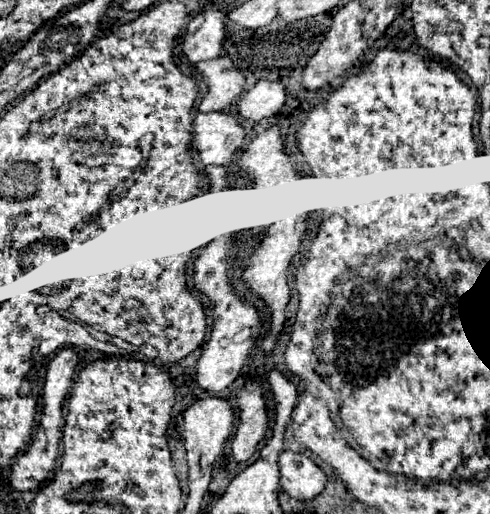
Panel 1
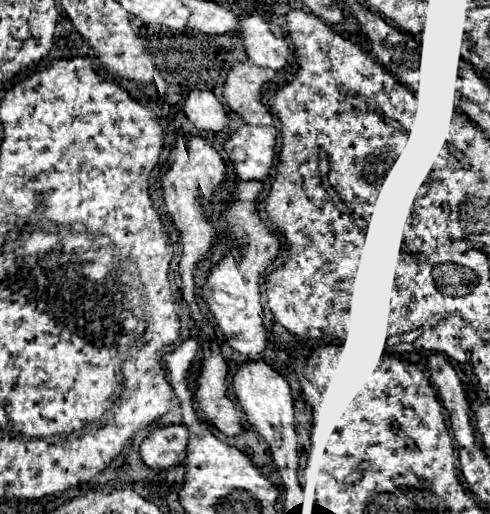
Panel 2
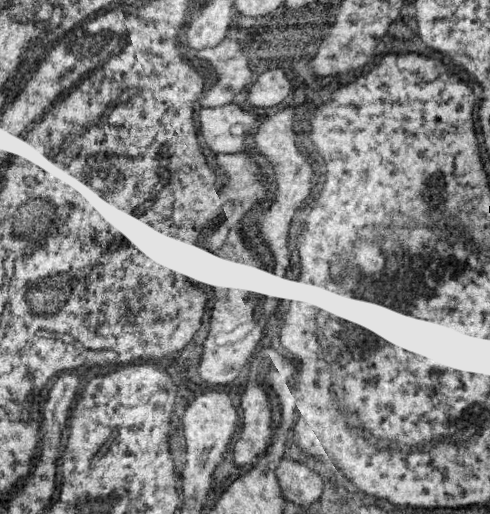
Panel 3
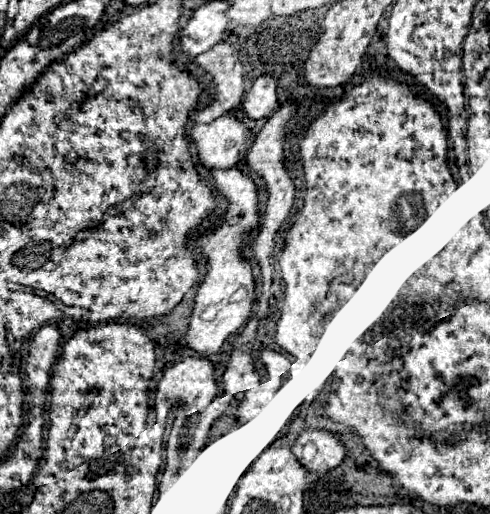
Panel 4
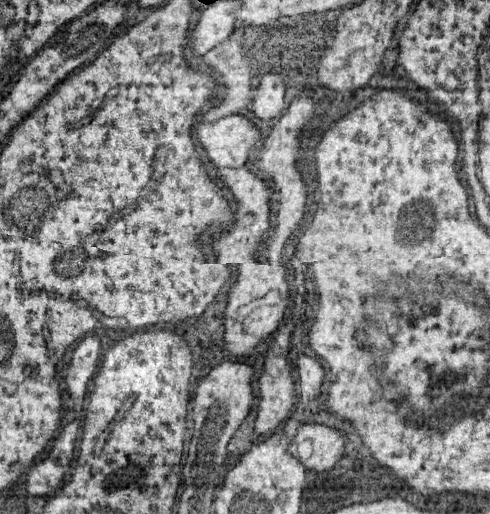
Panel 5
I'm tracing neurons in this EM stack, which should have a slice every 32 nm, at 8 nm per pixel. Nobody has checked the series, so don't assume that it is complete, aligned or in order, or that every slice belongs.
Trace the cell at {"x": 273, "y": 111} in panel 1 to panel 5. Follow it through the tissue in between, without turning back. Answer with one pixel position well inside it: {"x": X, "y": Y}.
{"x": 270, "y": 104}

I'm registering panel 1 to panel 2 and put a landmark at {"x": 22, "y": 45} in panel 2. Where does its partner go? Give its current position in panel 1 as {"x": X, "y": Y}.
{"x": 445, "y": 39}

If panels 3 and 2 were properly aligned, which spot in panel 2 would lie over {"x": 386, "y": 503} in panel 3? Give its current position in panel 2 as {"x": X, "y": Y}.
{"x": 71, "y": 487}

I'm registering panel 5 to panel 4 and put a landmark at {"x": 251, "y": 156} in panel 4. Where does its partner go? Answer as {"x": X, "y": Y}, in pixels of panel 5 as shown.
{"x": 258, "y": 159}

